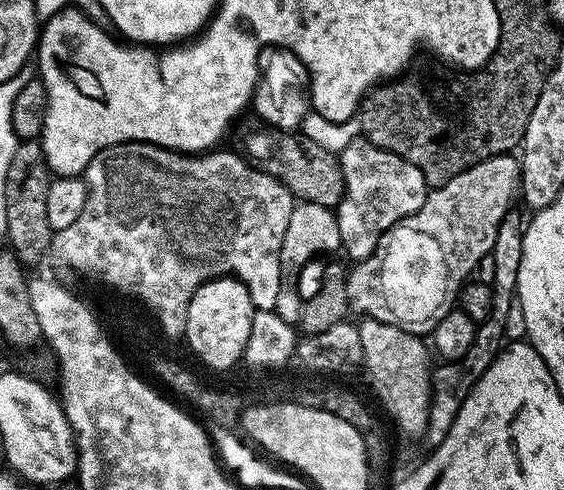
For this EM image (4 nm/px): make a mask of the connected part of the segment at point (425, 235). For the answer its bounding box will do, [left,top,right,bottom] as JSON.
[346,155,522,337]

